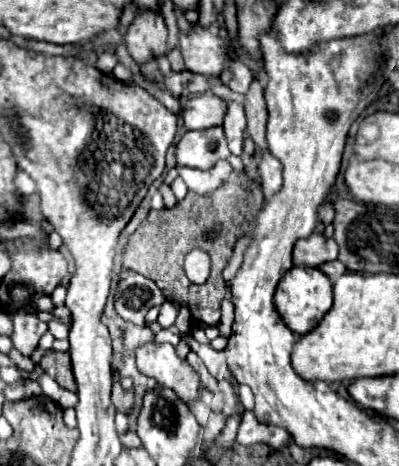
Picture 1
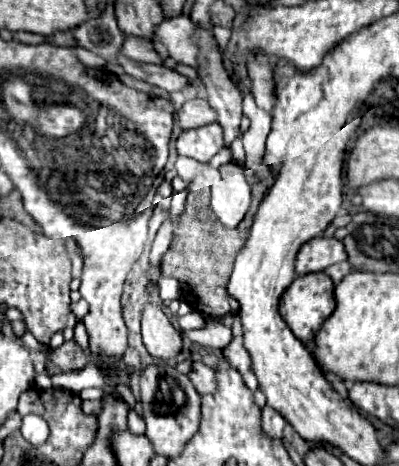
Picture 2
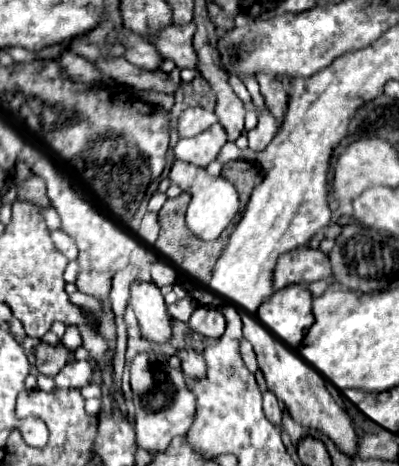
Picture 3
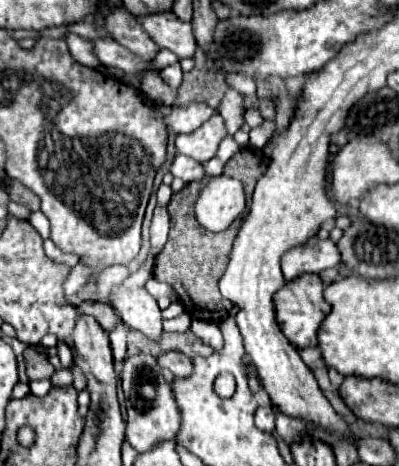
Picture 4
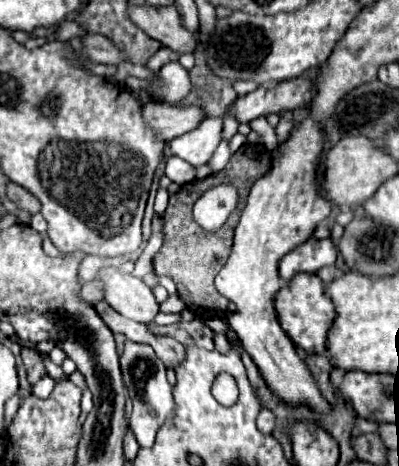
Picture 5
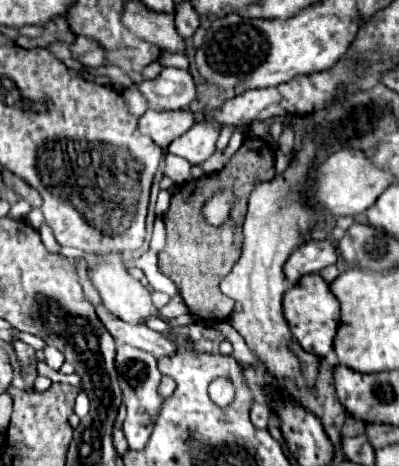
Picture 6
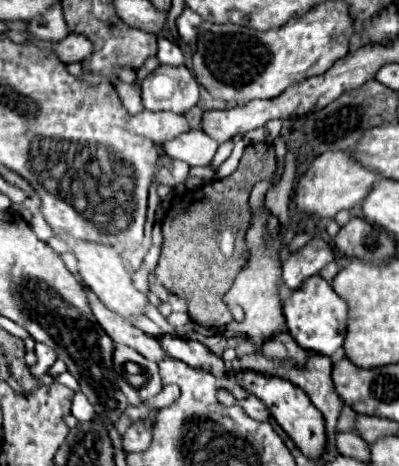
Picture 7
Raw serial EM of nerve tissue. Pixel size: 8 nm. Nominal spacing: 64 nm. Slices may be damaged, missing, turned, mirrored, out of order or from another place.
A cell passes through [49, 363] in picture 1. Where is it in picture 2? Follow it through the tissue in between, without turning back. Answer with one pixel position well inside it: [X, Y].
[69, 357]

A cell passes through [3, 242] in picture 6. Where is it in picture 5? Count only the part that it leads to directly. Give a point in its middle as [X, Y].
[5, 274]

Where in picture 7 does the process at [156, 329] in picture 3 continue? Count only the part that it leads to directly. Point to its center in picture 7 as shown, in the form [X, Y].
[103, 271]

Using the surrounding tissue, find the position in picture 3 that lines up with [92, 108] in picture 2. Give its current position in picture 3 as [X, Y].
[91, 126]

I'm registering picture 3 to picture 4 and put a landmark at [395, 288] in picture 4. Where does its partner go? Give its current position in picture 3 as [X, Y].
[386, 300]

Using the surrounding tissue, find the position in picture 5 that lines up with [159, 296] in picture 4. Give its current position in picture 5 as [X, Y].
[158, 290]

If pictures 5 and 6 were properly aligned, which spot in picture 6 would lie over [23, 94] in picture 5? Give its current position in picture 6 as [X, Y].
[21, 91]

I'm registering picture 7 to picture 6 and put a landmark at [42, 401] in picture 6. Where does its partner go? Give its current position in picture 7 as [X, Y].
[34, 396]

